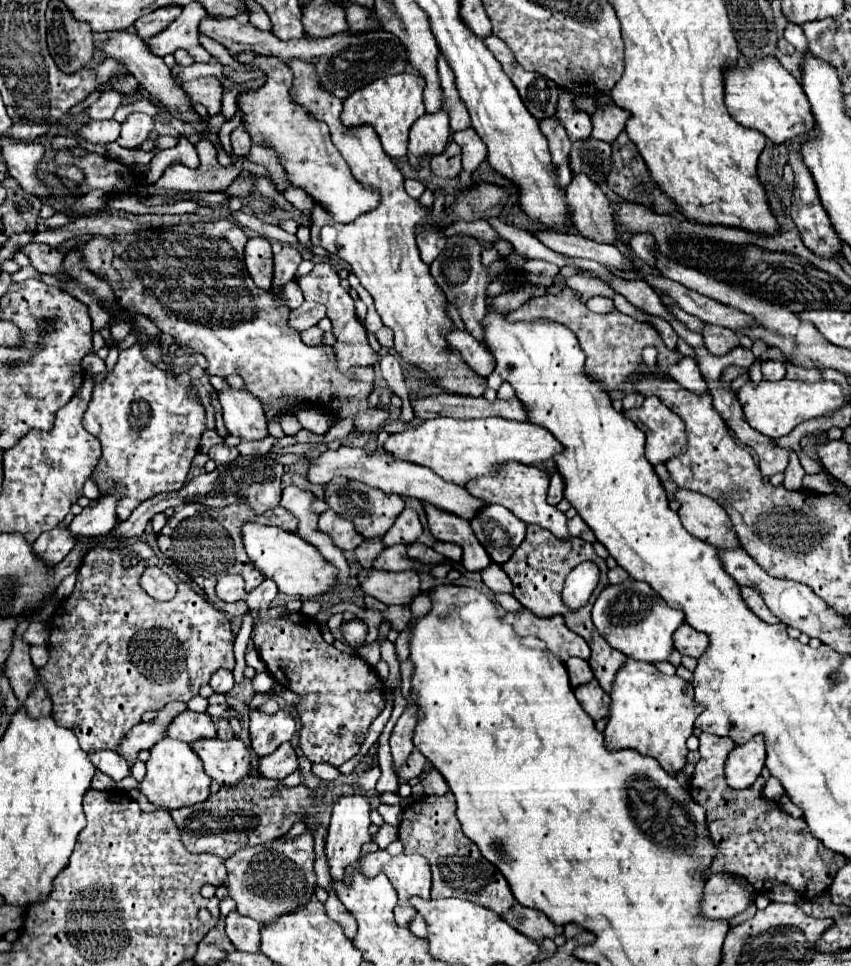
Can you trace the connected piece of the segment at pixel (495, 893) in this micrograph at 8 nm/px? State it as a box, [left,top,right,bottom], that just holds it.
[398,792,516,914]

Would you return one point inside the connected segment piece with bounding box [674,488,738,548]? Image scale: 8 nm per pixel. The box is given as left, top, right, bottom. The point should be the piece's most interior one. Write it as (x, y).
(700, 514)

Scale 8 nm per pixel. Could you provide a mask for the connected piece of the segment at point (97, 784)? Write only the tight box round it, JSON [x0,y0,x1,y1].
[92,772,116,790]

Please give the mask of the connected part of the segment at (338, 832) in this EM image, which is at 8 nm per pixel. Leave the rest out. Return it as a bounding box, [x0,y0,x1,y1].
[326,794,372,880]

